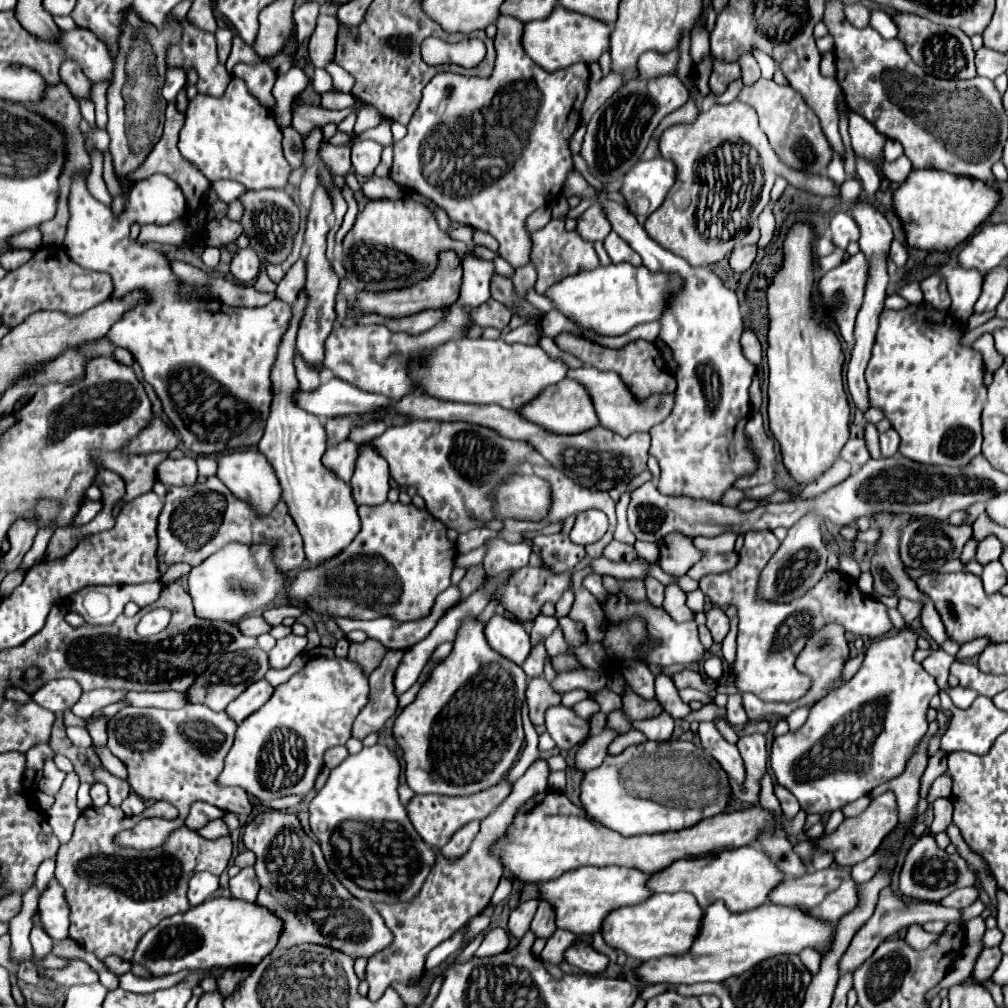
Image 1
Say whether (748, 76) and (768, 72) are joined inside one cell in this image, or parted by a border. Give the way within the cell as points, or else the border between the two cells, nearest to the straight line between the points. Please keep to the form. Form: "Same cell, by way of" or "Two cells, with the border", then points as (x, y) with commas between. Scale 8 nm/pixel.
Two cells, with the border (753, 53), (753, 55), (756, 57), (756, 60), (758, 61), (758, 64), (760, 65), (761, 77)

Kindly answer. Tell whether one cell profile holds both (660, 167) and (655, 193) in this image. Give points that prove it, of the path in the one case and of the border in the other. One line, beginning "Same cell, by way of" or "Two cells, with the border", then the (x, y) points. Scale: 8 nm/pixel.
Same cell, by way of (649, 181)

